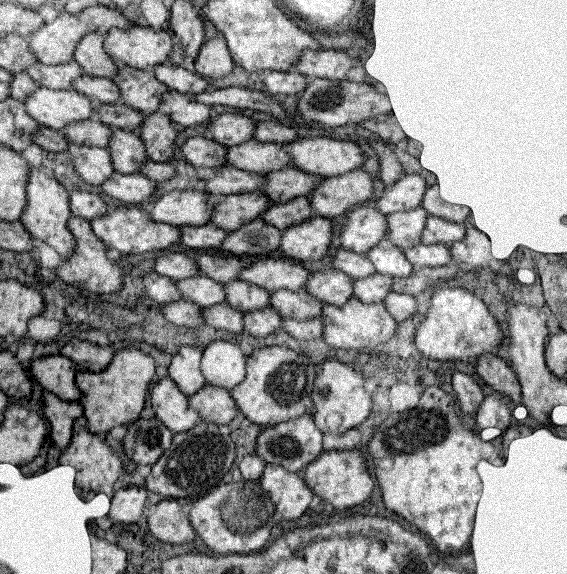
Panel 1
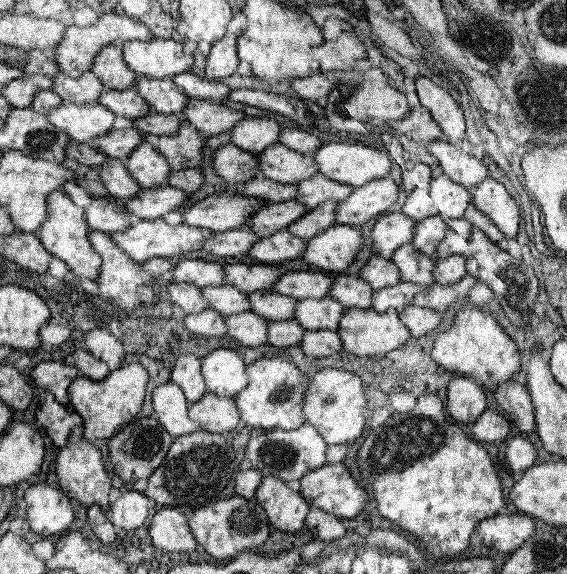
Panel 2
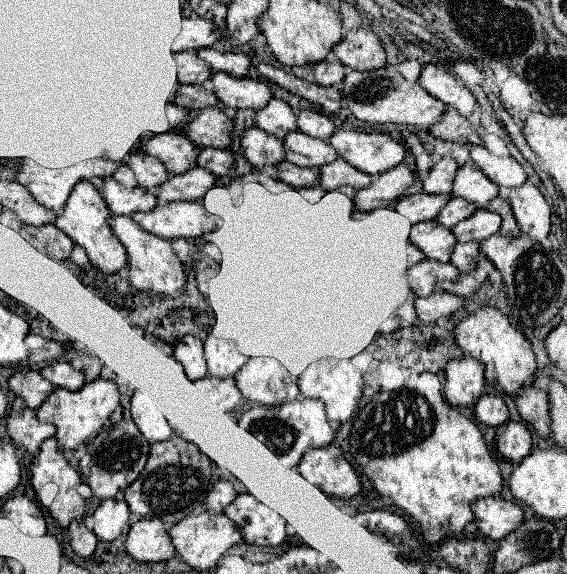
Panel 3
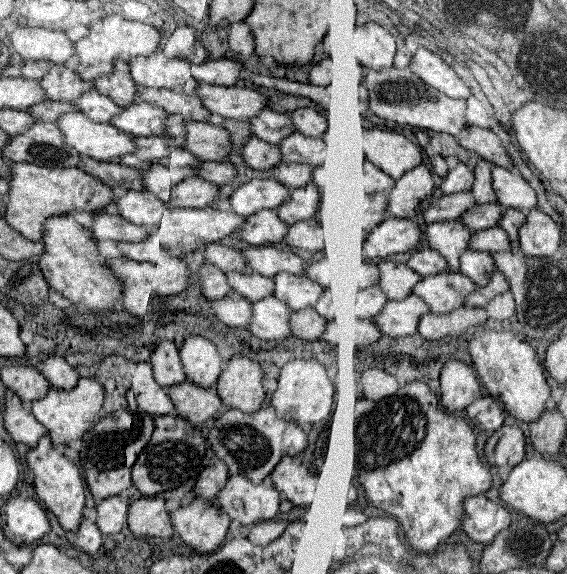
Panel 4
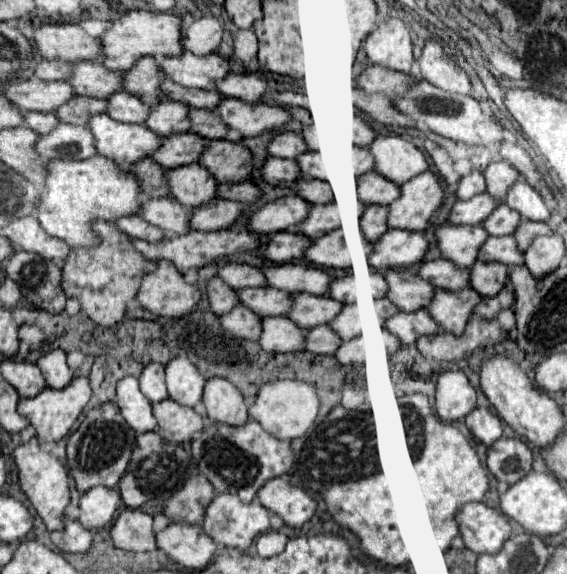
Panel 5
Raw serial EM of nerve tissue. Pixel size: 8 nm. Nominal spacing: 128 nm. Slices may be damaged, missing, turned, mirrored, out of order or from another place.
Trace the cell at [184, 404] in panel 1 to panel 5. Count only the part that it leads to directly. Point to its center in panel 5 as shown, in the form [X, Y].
[136, 409]

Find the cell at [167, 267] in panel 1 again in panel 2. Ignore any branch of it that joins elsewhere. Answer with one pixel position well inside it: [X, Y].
[202, 275]

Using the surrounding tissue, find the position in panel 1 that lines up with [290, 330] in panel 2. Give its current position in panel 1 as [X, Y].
[284, 323]

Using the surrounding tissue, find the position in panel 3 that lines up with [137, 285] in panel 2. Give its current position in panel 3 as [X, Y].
[144, 261]

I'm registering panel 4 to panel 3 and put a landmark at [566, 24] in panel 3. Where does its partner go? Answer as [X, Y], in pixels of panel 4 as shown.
[560, 27]

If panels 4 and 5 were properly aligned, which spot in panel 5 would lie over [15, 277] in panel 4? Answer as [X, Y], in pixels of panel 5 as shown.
[24, 270]

